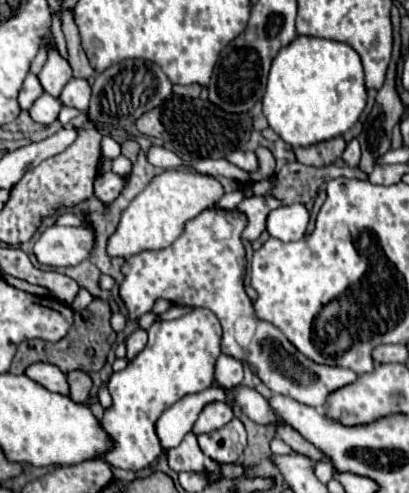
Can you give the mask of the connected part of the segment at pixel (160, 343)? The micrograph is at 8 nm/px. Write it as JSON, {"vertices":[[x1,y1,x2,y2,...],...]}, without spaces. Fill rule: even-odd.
{"vertices":[[195,308,193,312,189,312,187,316,181,316,177,320,159,320,147,330,147,334,149,334,147,346,127,364,125,370,121,370,109,378,109,392,111,392,113,404,105,410,105,416,101,420,101,426,115,442,115,448,105,456,105,460,115,468,133,470,133,472,139,472,145,466,153,464,157,460,157,456,163,452,159,436,155,432,155,424,157,424,159,416,163,414,163,410,167,410,169,406,173,406,187,394,197,394,197,392,213,386,215,362,221,354,221,324,215,318,215,314,207,308]]}

